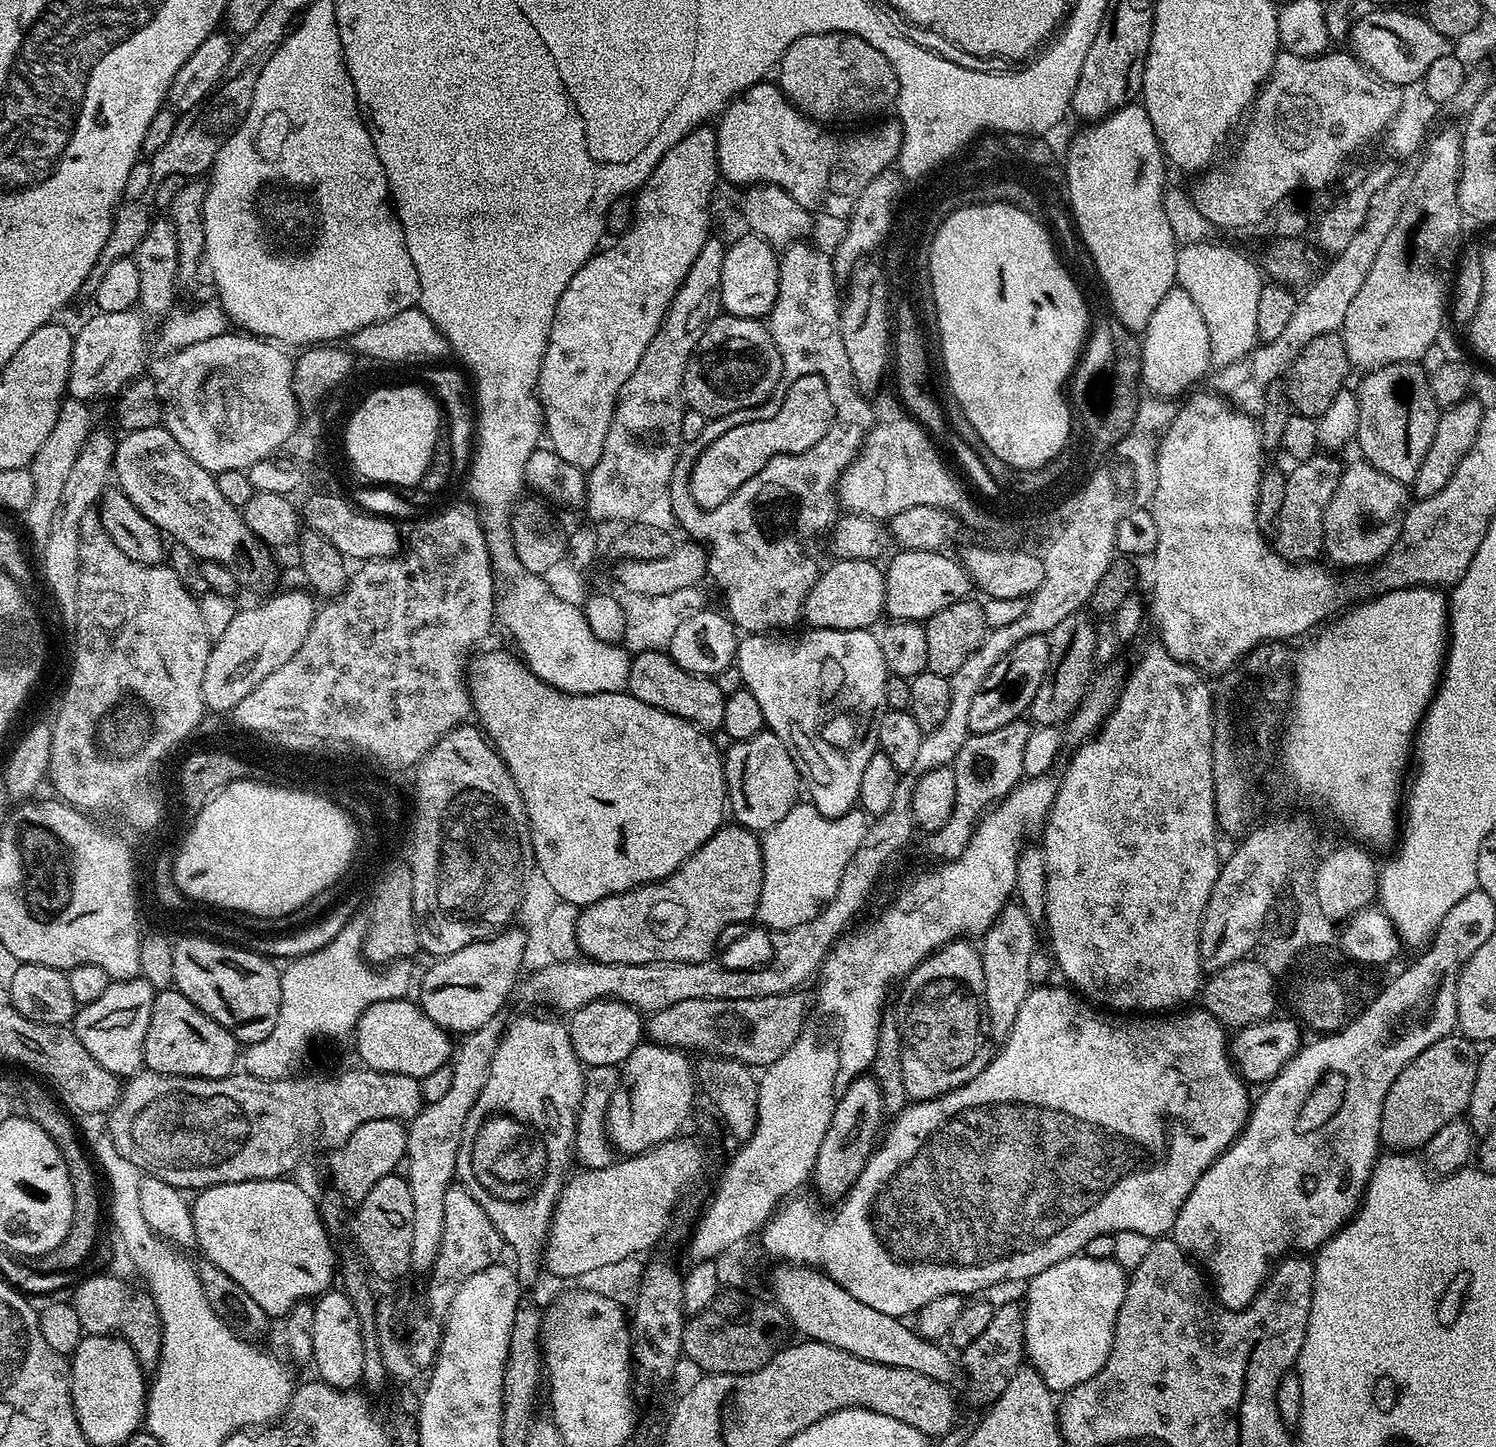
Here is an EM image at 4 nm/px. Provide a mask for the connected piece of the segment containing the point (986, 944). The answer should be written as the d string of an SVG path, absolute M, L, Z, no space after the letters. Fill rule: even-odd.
M1010 902L1000 912L998 918L983 935L980 944L983 962L983 988L986 994L987 1018L995 1039L1007 1037L1009 1030L1018 1016L1022 1002L1031 991L1029 978L1030 958L1037 949L1036 924L1028 916L1028 912L1016 902Z

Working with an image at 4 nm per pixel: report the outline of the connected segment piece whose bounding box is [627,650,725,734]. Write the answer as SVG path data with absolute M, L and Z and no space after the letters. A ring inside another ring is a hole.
M664 650L637 652L631 657L631 662L627 691L634 698L658 710L666 710L678 718L689 720L709 734L715 733L721 727L725 694L718 690L713 677L697 676L695 672L682 670L682 666L675 664Z

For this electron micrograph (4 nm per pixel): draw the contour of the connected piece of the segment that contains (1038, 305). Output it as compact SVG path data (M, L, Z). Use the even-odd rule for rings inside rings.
M968 208L968 213L952 216L951 222L944 226L944 232L938 233L936 252L934 253L934 274L936 275L936 300L938 301L938 327L944 328L944 376L948 379L950 396L957 400L965 411L966 418L974 430L1006 462L1015 469L1040 468L1054 459L1059 452L1069 446L1068 435L1072 432L1072 413L1066 399L1066 385L1069 383L1073 369L1081 357L1086 337L1090 332L1090 315L1088 304L1082 288L1072 281L1070 273L1064 269L1064 260L1060 256L1053 258L1048 249L1048 241L1042 239L1042 233L1034 230L1026 217L1014 210L1002 211L998 208Z

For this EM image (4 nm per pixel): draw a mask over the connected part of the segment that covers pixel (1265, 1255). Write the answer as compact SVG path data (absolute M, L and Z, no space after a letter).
M1442 918L1442 922L1436 927L1436 935L1430 941L1430 949L1432 948L1432 952L1436 956L1420 956L1408 969L1403 969L1399 973L1400 996L1392 996L1392 1016L1388 1016L1388 1020L1384 1020L1384 1024L1380 1024L1380 1028L1384 1028L1384 1032L1380 1032L1380 1036L1352 1036L1352 1056L1301 1056L1297 1052L1283 1070L1267 1082L1264 1088L1265 1092L1257 1100L1255 1097L1248 1113L1248 1121L1245 1122L1244 1129L1240 1131L1236 1141L1228 1147L1227 1152L1220 1155L1205 1170L1202 1178L1198 1178L1194 1190L1190 1190L1186 1202L1182 1202L1182 1206L1178 1210L1178 1218L1170 1233L1171 1239L1175 1240L1176 1245L1183 1252L1188 1253L1189 1257L1209 1277L1216 1276L1214 1295L1224 1307L1239 1310L1250 1304L1253 1298L1260 1293L1264 1281L1268 1279L1277 1261L1289 1255L1288 1248L1293 1248L1293 1253L1296 1254L1311 1253L1311 1248L1312 1251L1319 1250L1339 1228L1343 1228L1355 1216L1356 1211L1363 1204L1364 1192L1368 1189L1368 1180L1372 1177L1372 1169L1376 1167L1378 1153L1382 1148L1380 1143L1382 1102L1386 1102L1386 1094L1390 1090L1394 1078L1398 1078L1398 1074L1402 1074L1404 1067L1414 1058L1418 1058L1418 1054L1422 1054L1422 1050L1426 1050L1426 1046L1438 1042L1444 1036L1453 1035L1454 1029L1457 1027L1456 978L1460 974L1460 969L1471 956L1468 955L1468 936L1448 936L1448 932L1444 932L1444 928L1448 928L1448 920Z

